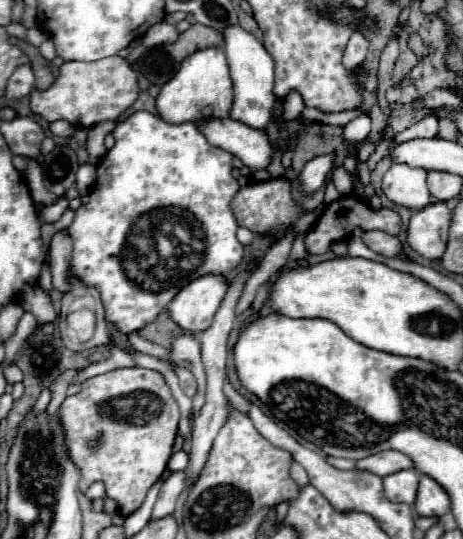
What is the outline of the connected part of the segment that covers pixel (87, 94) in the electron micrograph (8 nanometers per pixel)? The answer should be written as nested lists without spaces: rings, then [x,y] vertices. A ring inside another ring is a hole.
[[[122,56],[102,58],[98,62],[64,62],[56,82],[46,92],[30,94],[30,108],[44,120],[68,120],[74,126],[94,126],[104,120],[116,120],[138,98],[138,82],[130,64]]]

